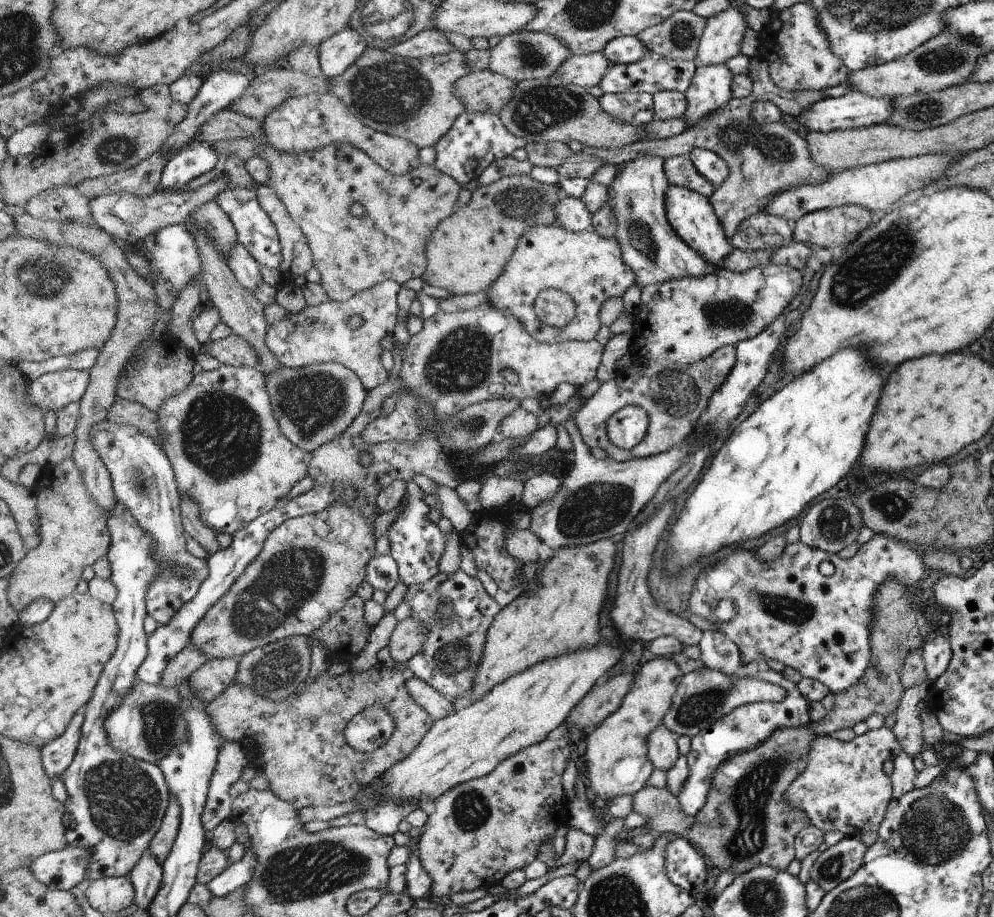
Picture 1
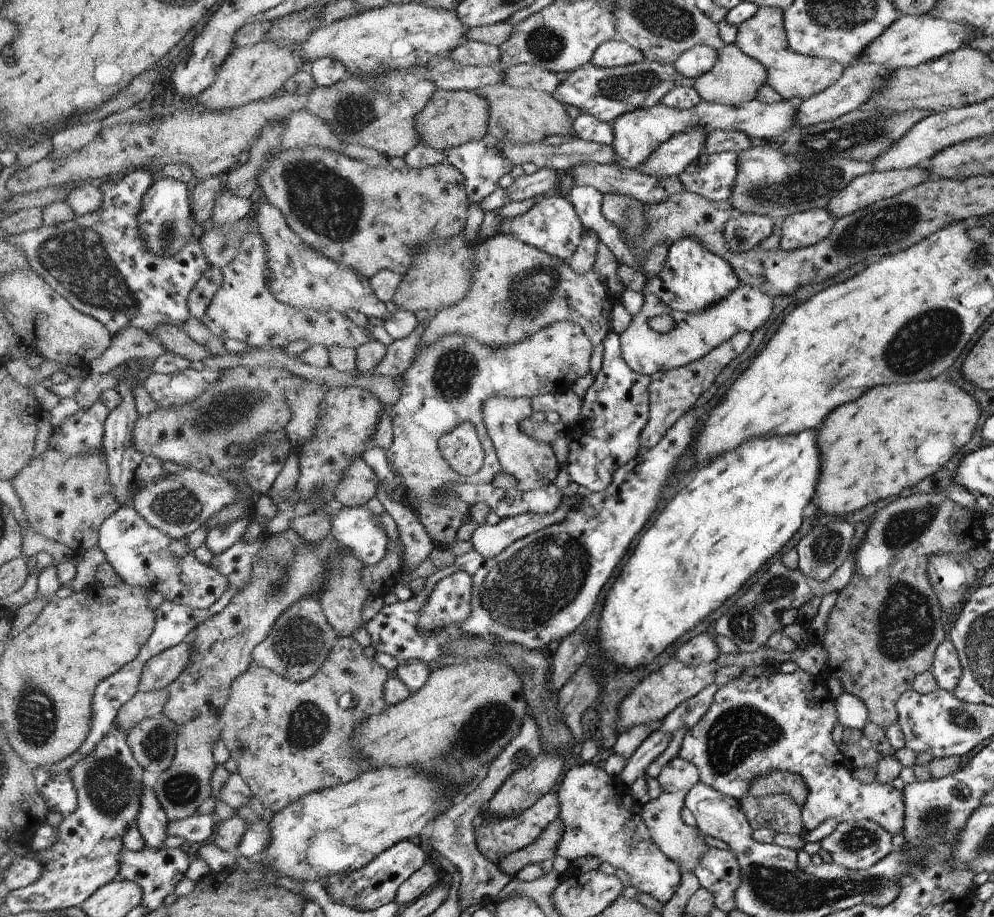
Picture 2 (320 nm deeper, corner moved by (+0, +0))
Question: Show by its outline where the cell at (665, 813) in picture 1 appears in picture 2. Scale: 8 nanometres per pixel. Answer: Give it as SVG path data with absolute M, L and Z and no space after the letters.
M776 793L766 797L752 794L738 800L740 810L746 815L753 830L770 828L777 833L804 834L802 807L790 796Z

